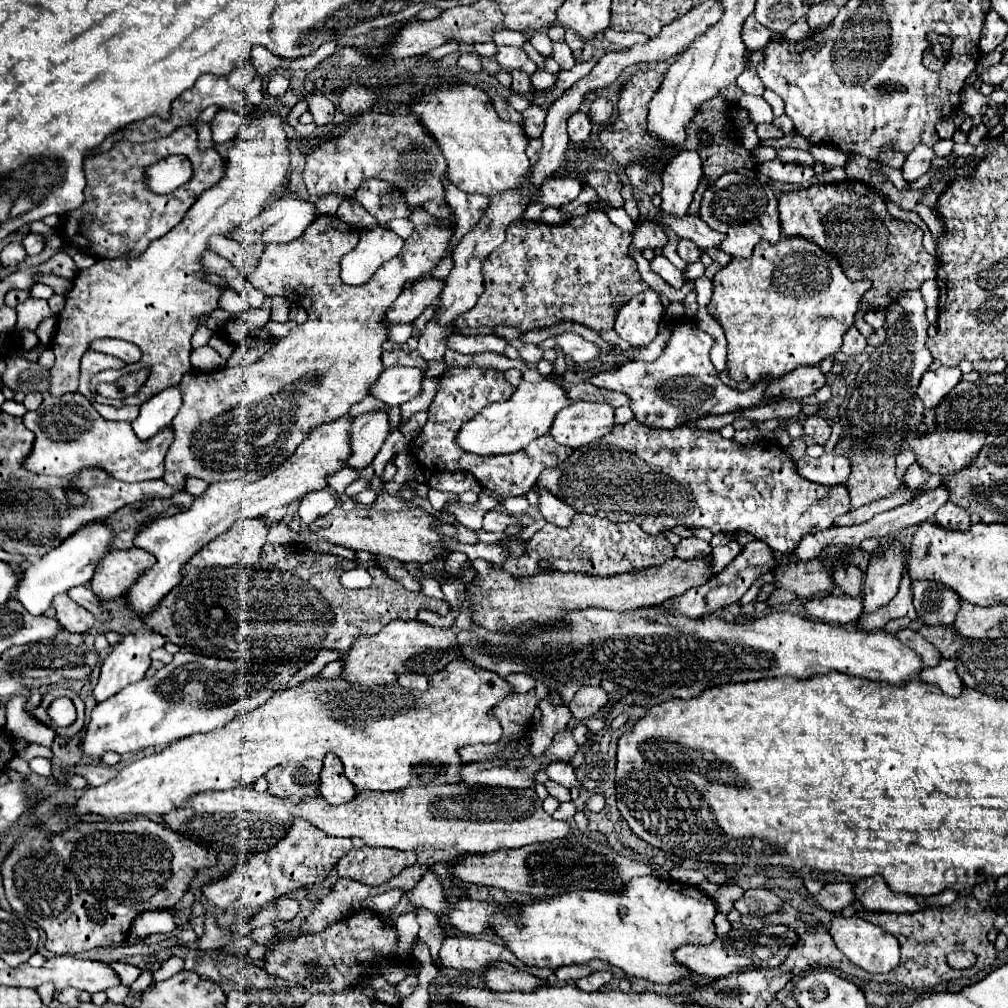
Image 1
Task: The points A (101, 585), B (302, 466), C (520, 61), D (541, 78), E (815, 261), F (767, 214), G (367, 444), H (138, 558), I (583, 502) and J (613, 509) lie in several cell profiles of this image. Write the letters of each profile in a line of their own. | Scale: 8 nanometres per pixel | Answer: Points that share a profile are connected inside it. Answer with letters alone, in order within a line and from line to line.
A H
B
C
D
E
F
G
I J

